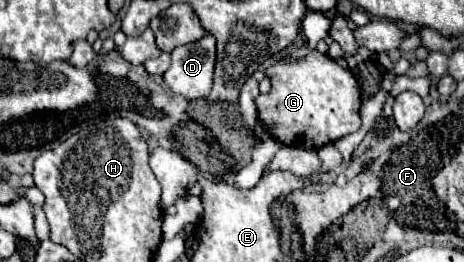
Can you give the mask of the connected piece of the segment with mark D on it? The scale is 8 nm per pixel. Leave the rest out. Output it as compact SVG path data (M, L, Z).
M205 35L199 41L179 45L171 51L171 67L163 73L163 81L187 101L203 99L213 87L213 67L215 41L213 35Z

